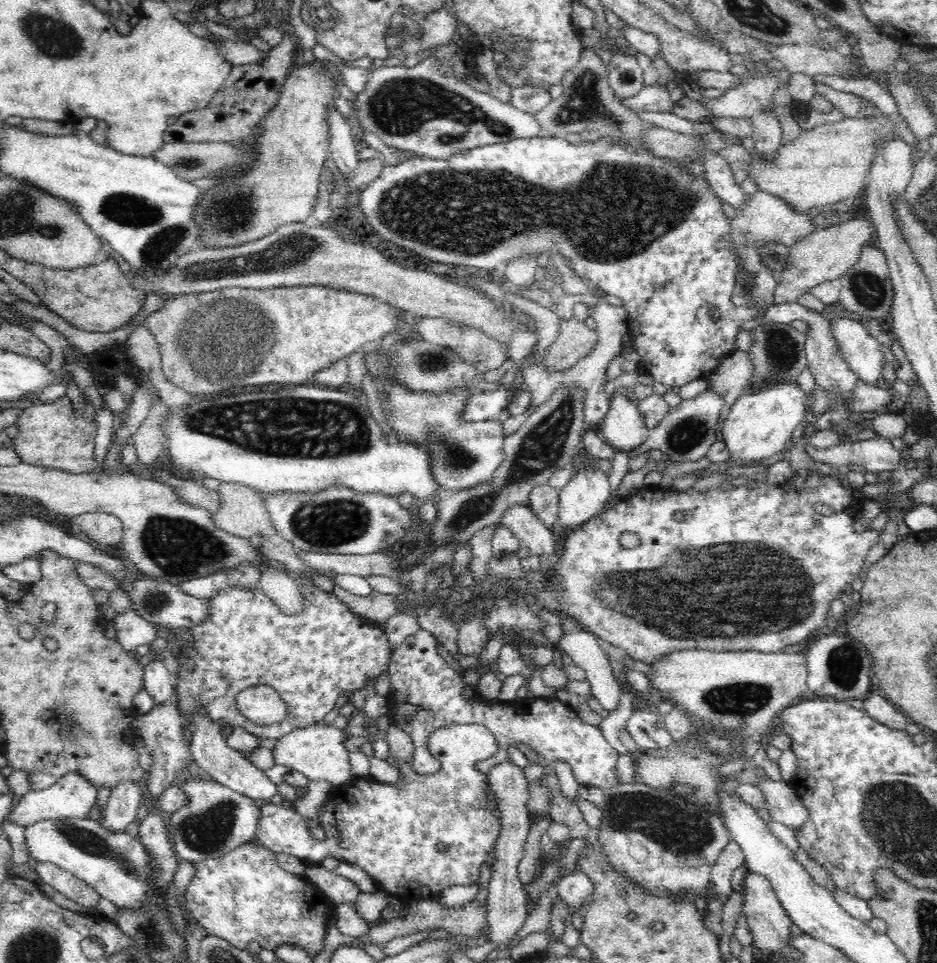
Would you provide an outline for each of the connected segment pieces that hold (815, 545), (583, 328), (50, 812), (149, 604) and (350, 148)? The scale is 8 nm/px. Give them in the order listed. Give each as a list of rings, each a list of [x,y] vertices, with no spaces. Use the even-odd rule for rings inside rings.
[[[798,470],[793,472],[789,480],[783,484],[764,485],[755,484],[749,486],[733,486],[732,490],[720,490],[710,488],[706,492],[696,492],[690,488],[687,492],[676,492],[673,489],[662,490],[658,486],[642,488],[636,495],[625,500],[617,500],[607,511],[592,517],[582,526],[575,528],[566,537],[564,548],[555,560],[553,573],[546,575],[542,568],[536,569],[531,576],[526,576],[532,582],[532,608],[541,607],[548,617],[567,614],[575,618],[588,632],[593,632],[603,644],[618,646],[634,660],[641,660],[649,665],[657,661],[661,656],[674,651],[692,649],[708,651],[756,651],[778,652],[790,646],[790,644],[802,644],[806,642],[812,632],[826,628],[829,617],[829,606],[834,599],[838,599],[840,592],[844,592],[846,584],[852,584],[857,580],[860,569],[870,547],[879,542],[878,537],[883,531],[868,529],[864,534],[859,534],[852,527],[856,520],[856,514],[861,511],[860,498],[853,497],[853,490],[845,490],[841,482],[834,474],[821,475],[814,470]],[[816,504],[829,506],[833,513],[830,516],[820,515],[816,512]],[[684,510],[684,520],[676,520],[674,512]],[[622,532],[634,532],[638,534],[640,546],[625,550],[620,544]]]
[[[575,317],[570,319],[560,318],[560,334],[556,341],[546,350],[546,358],[544,358],[544,368],[550,372],[562,372],[568,370],[570,366],[574,366],[578,360],[589,356],[592,350],[598,344],[597,330],[591,330],[584,321],[579,321]]]
[[[78,771],[66,773],[60,780],[48,788],[28,791],[22,795],[14,805],[13,811],[8,816],[9,823],[23,825],[25,828],[36,824],[40,820],[64,820],[64,818],[88,818],[92,806],[96,803],[94,783],[84,779]]]
[[[146,576],[136,577],[129,597],[131,598],[131,609],[152,625],[190,629],[194,625],[203,623],[209,615],[207,614],[209,599],[190,596],[180,590],[178,584],[164,579]]]
[[[330,105],[327,110],[326,122],[330,137],[328,157],[333,158],[344,177],[351,177],[361,159],[358,158],[359,151],[354,147],[356,144],[350,125],[334,105]]]

